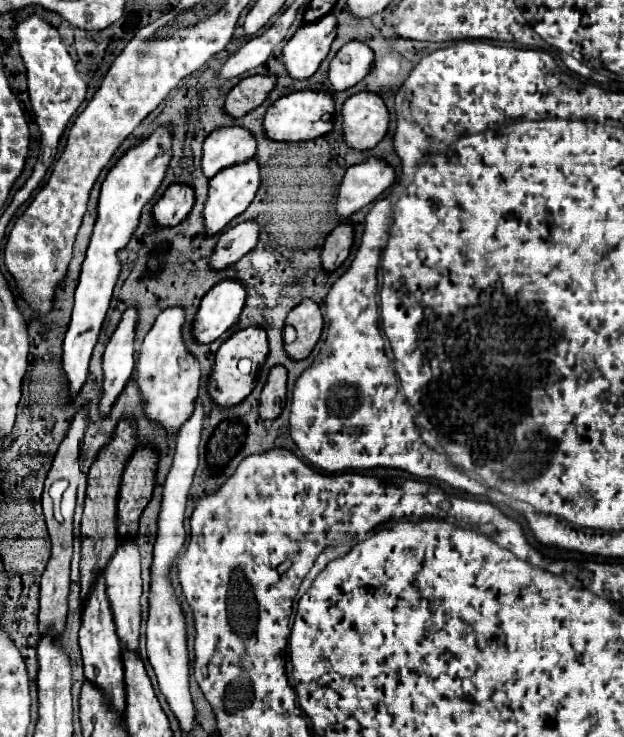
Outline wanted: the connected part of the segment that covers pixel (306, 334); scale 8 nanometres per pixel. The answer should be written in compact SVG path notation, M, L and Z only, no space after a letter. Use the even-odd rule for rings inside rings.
M304 299L300 305L296 305L288 313L286 325L294 327L294 331L296 331L296 339L286 345L288 357L294 361L306 359L312 353L314 345L318 343L322 327L324 327L320 307L312 299Z

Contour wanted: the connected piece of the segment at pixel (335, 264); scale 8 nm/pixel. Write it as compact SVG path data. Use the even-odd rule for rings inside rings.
M344 223L344 225L338 225L324 241L322 245L322 253L320 253L320 261L322 261L322 269L332 273L336 271L344 259L348 257L350 253L350 247L352 247L352 241L354 241L354 231L352 231L352 225L350 223Z

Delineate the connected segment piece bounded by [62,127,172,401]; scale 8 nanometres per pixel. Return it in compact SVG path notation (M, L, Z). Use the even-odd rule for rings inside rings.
M158 127L152 135L148 135L144 141L134 145L124 153L124 157L110 169L106 181L102 183L102 193L98 201L98 221L94 227L94 235L90 239L90 247L82 265L80 283L76 289L76 303L72 311L72 321L68 325L66 337L64 337L64 353L62 353L62 367L68 377L68 391L70 399L74 401L80 393L82 385L88 379L88 363L92 349L98 341L106 311L110 307L112 289L116 285L116 279L120 275L120 261L118 251L126 247L130 241L134 229L138 227L142 207L150 201L150 197L160 187L166 167L172 157L172 137L166 131L166 127Z

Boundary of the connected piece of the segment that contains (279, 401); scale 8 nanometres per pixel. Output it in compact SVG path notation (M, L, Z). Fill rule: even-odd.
M276 365L270 369L268 381L260 395L260 419L276 419L286 403L286 369Z

